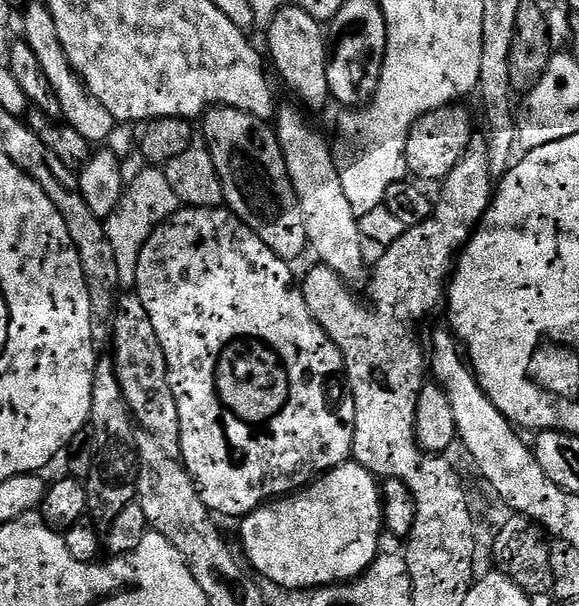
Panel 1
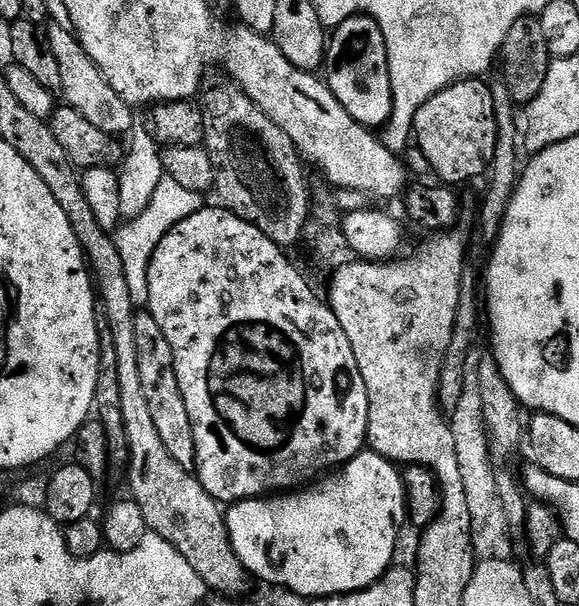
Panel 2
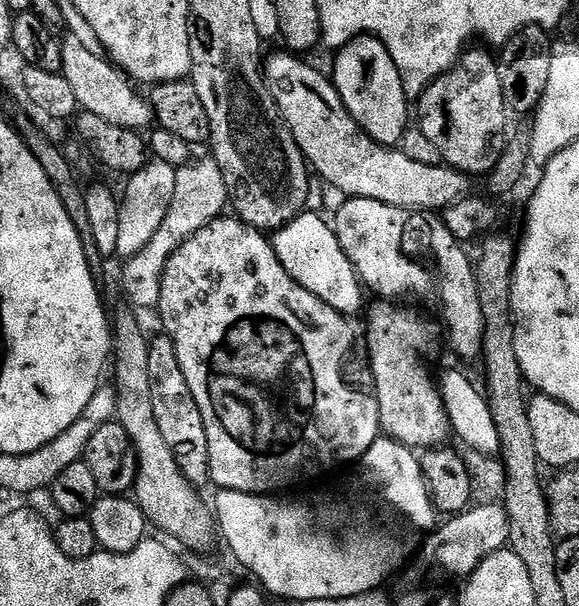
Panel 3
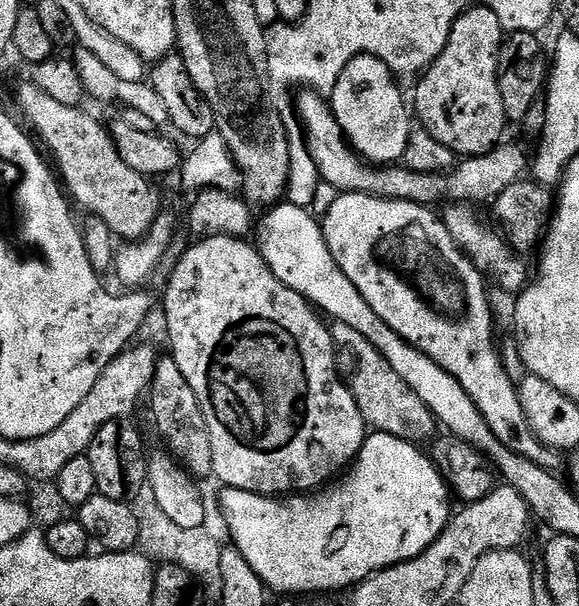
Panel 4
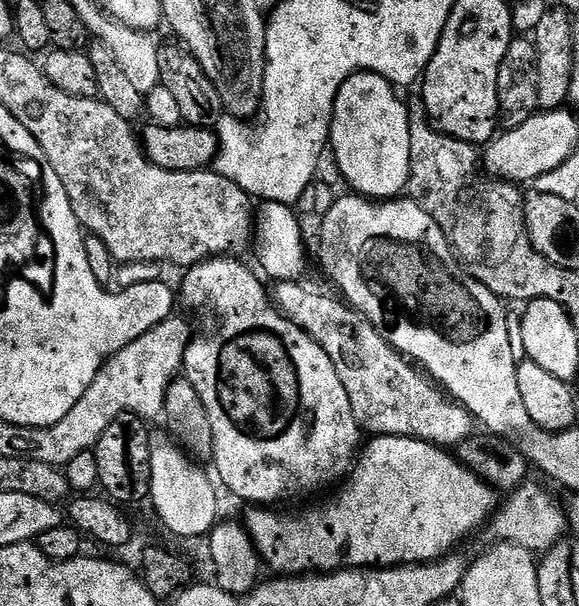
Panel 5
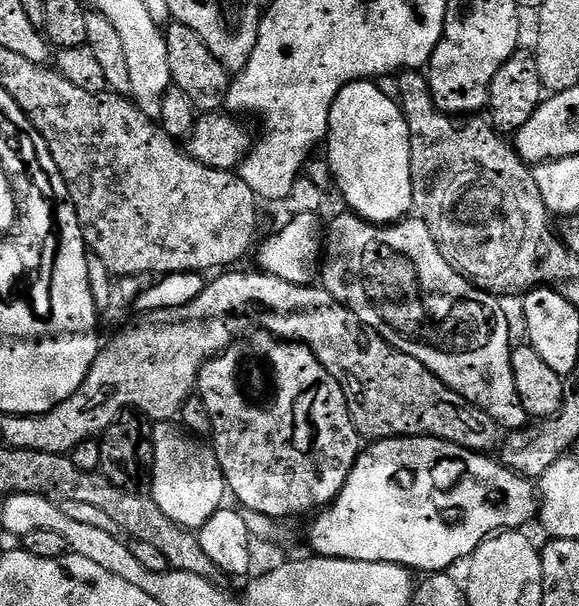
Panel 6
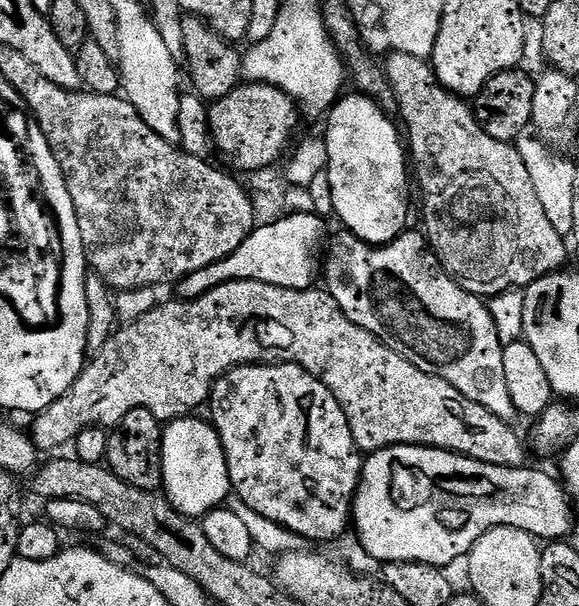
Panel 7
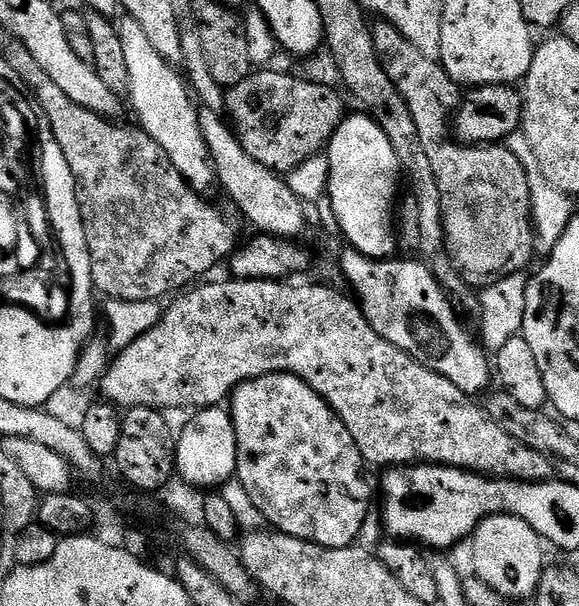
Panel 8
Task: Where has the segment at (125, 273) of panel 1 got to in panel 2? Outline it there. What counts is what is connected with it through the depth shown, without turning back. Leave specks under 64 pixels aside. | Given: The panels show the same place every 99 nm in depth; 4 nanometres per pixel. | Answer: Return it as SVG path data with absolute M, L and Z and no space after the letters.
M165 176L158 183L154 196L150 198L149 205L146 206L142 214L121 223L120 227L116 229L114 239L118 246L118 254L122 254L122 266L126 266L126 283L130 285L130 298L132 300L147 302L150 298L148 267L158 242L162 242L162 238L178 222L190 218L190 214L205 207L206 200L204 199L205 197L201 193L186 190L182 186L178 186L178 182L174 182L174 178Z

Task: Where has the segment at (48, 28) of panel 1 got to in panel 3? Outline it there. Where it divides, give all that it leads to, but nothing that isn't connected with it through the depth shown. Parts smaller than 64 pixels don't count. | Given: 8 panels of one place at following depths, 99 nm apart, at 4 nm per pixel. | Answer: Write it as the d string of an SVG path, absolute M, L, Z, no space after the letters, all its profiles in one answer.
M65 35L60 50L62 52L62 74L66 82L70 82L70 90L74 90L77 105L90 114L98 114L98 118L106 118L114 126L144 130L154 120L152 105L136 93L137 85L125 76L111 60L98 54L90 54L78 38Z

